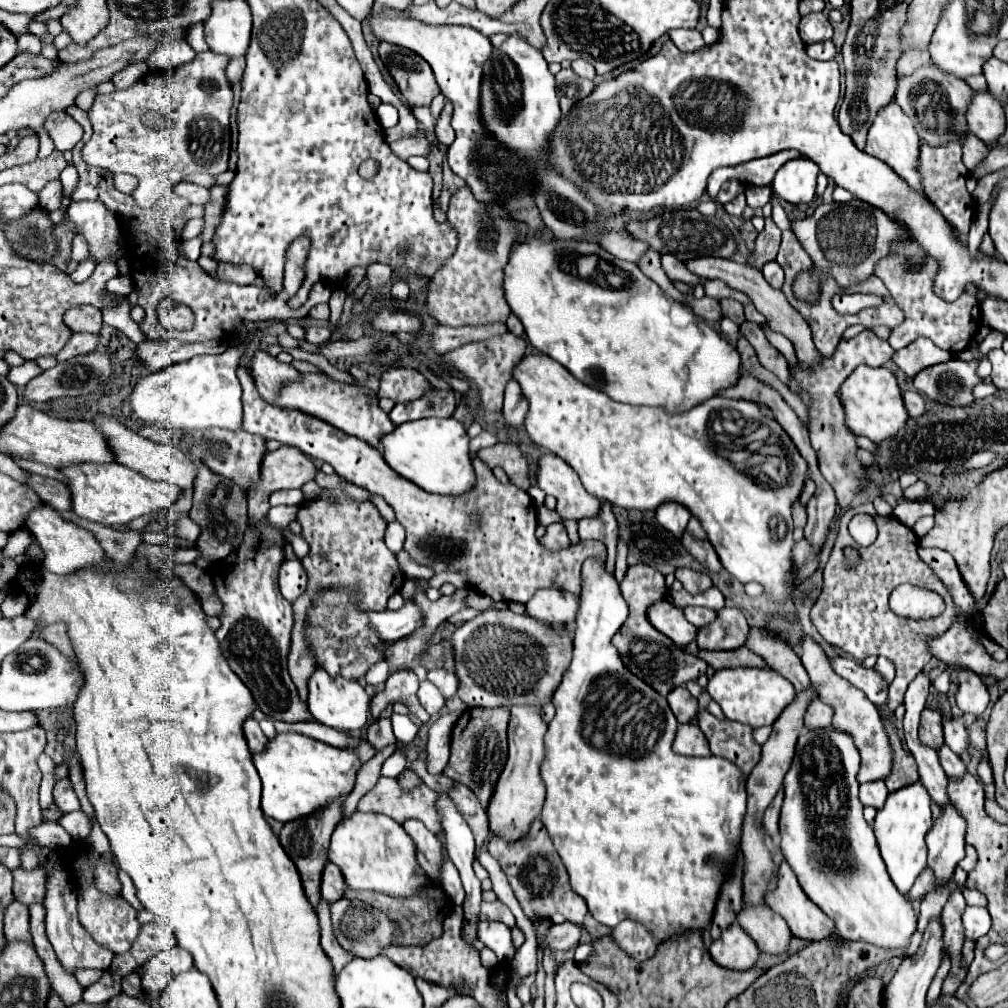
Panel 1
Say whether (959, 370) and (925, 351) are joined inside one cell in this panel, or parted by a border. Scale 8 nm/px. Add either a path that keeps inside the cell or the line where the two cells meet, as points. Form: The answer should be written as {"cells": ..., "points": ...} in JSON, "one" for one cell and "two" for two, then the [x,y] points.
{"cells":"two","points":[[911,381],[920,370],[947,362],[953,359],[954,356]]}

